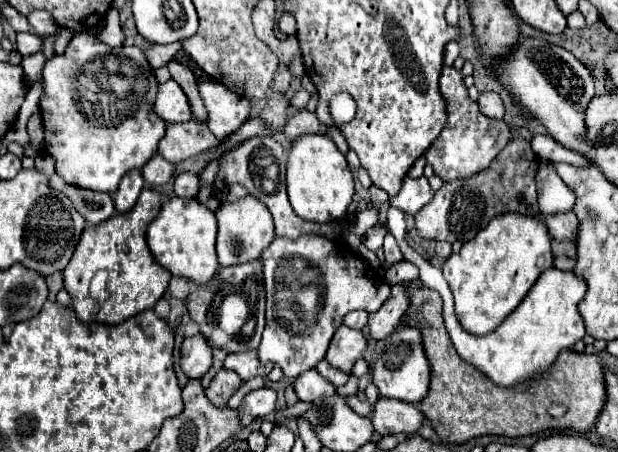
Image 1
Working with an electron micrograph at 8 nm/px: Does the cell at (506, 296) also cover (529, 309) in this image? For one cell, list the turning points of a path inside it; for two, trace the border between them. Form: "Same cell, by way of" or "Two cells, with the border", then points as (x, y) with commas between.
Two cells, with the border (500, 324), (519, 307), (537, 282)

